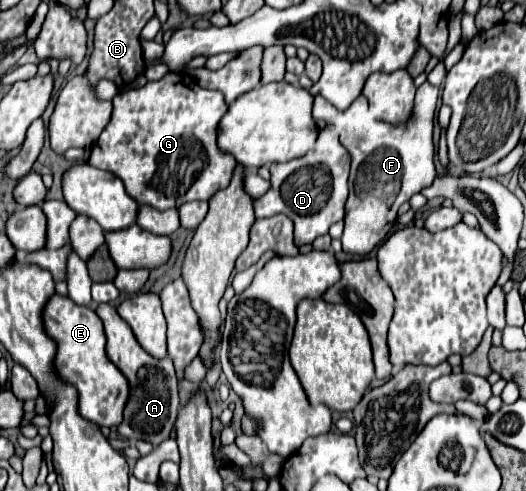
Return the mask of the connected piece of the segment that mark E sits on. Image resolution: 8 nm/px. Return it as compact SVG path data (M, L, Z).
M52 294L42 318L46 334L56 342L54 370L78 390L78 414L98 426L118 426L128 400L128 380L106 356L106 336L98 314L88 306L74 304L68 296Z

